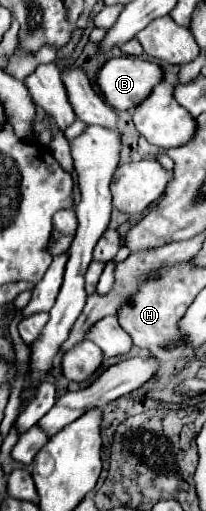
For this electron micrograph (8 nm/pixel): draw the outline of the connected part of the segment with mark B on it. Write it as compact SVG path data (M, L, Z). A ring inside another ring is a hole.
M116 57L104 63L98 73L98 87L116 111L126 111L138 107L162 79L164 69L158 63L136 57Z

